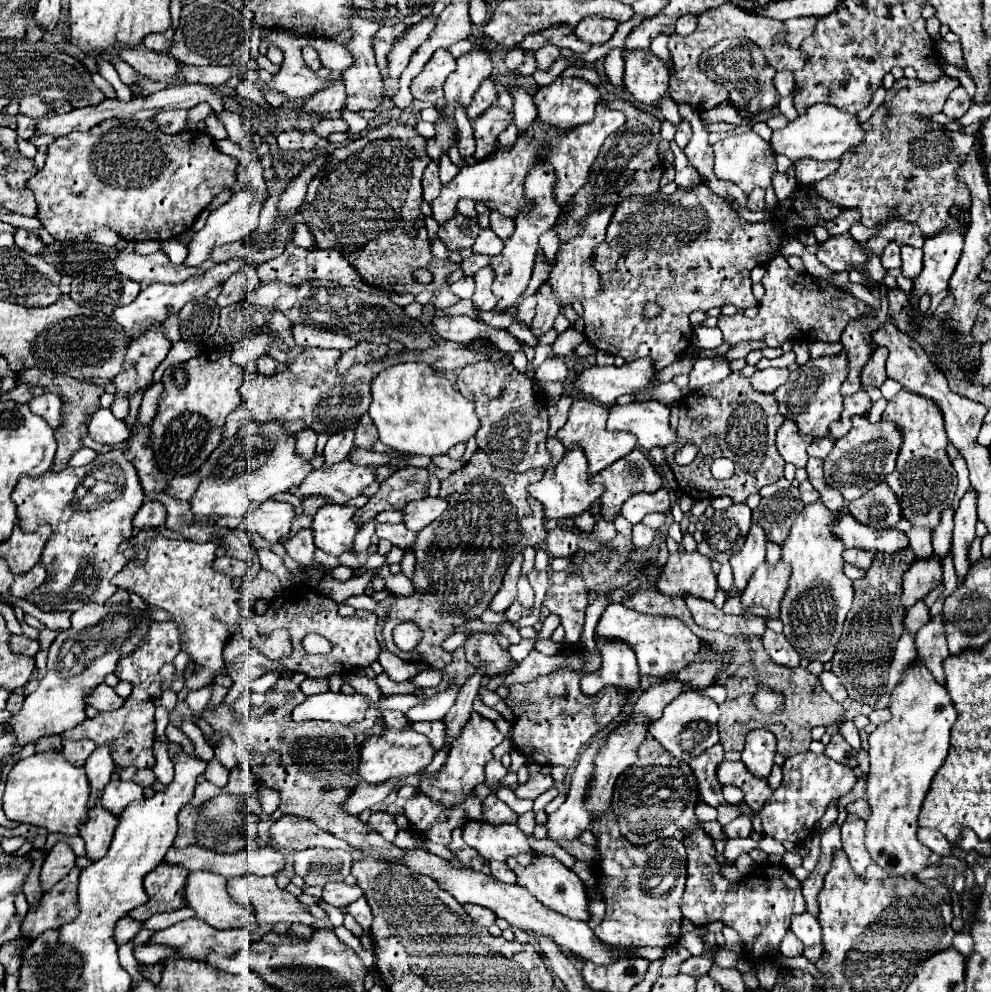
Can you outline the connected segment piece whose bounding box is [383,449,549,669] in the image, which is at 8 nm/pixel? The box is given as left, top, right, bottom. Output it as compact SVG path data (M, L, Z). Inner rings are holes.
M477 451L469 463L441 481L439 497L447 499L447 511L427 525L415 539L413 551L417 567L413 575L415 595L397 597L391 605L389 619L383 629L387 637L387 649L397 653L403 661L415 661L417 655L433 669L443 669L451 663L451 653L441 651L441 643L469 619L477 619L499 591L503 575L513 561L515 547L535 547L547 539L545 531L545 507L527 493L527 485L543 477L543 469L525 471L521 475L511 471L499 471L489 463L485 451ZM399 623L415 623L423 639L413 651L401 651L393 641L393 627Z

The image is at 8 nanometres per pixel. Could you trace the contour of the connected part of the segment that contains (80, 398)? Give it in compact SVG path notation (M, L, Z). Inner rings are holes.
M33 367L17 373L17 383L29 383L29 385L47 385L51 393L59 395L63 401L63 423L59 429L55 429L55 439L57 439L57 453L55 453L55 463L53 469L61 471L67 467L69 457L81 447L81 437L87 435L87 419L89 415L99 407L99 397L105 393L103 387L99 385L89 385L85 381L77 381L69 375L57 375L50 369L37 369Z

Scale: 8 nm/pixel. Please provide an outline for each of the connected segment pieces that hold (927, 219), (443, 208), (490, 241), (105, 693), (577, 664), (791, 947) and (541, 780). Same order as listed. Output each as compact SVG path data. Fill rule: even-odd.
M947 75L933 83L907 77L895 81L893 87L887 89L883 105L865 123L867 135L863 143L845 151L841 167L815 183L817 193L843 209L857 207L865 227L877 225L889 217L889 209L897 209L899 219L919 225L925 237L953 229L955 221L949 209L953 205L969 209L971 203L969 189L957 179L957 167L965 163L975 135L949 131L925 119L943 111L945 99L957 85L959 81ZM885 111L889 111L889 117ZM911 205L915 205L915 209Z
M599 101L595 109L595 119L591 123L579 125L573 131L557 131L557 127L549 127L547 123L541 123L535 119L531 127L527 127L527 133L519 135L517 141L511 147L501 147L497 143L497 151L493 155L485 157L483 161L477 161L473 165L467 165L459 171L447 185L443 185L441 195L433 199L433 217L439 223L445 223L451 219L457 211L457 201L461 197L471 197L473 201L483 201L489 209L495 209L507 217L517 215L521 207L525 207L525 173L529 173L529 167L537 163L537 159L549 159L549 165L555 169L555 195L557 203L567 203L587 181L591 175L591 167L605 143L605 139L611 133L617 133L625 125L625 115L621 111L609 109L607 101Z
M483 229L481 231L481 235L475 239L475 243L473 243L473 251L475 253L485 253L485 255L499 255L499 251L501 251L501 247L505 247L503 245L503 241L495 235L495 231L493 229Z
M101 683L85 701L87 705L93 705L97 711L117 711L117 707L125 703L125 699L119 697L115 689L111 689L107 683Z
M531 651L519 665L517 665L517 671L513 671L507 679L505 679L505 685L513 685L513 683L521 683L521 681L531 681L535 679L537 675L547 675L551 673L553 669L557 667L573 667L575 671L583 671L583 665L581 665L581 659L579 657L547 657L547 655L541 655L539 651Z
M787 933L785 939L781 941L781 947L779 947L779 951L781 951L785 957L797 957L797 955L803 955L803 949L805 949L805 945L803 945L793 933Z
M529 763L529 779L527 779L527 783L523 783L523 785L519 785L517 789L515 789L515 795L517 797L527 797L527 799L535 799L537 795L541 795L543 791L547 791L549 787L553 787L553 783L555 783L555 779L551 777L551 775L545 775L541 769L541 765L537 765L537 763Z

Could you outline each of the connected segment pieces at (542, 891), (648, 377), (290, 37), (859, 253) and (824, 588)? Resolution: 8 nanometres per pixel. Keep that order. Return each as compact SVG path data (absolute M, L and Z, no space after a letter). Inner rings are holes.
M535 853L527 867L521 867L515 859L507 859L507 865L517 875L517 885L525 887L545 907L549 907L549 909L553 909L565 917L571 917L571 919L579 919L579 921L589 919L589 913L587 913L589 901L585 897L585 887L583 887L581 879L571 869L567 869L559 859L555 859L553 855Z
M637 359L623 367L587 367L575 381L575 395L595 399L603 405L613 405L617 397L635 393L653 385L657 373L653 371L653 359Z
M282 29L272 30L269 37L261 40L260 54L264 54L264 48L271 43L275 43L282 50L284 59L275 79L267 81L269 87L275 87L291 101L301 101L301 99L309 99L311 95L315 95L317 91L325 89L331 83L327 79L319 79L313 71L305 67L301 59L301 47L307 45L307 37L293 35L293 32Z
M843 233L843 235L831 235L823 243L817 249L817 259L833 271L849 271L851 267L865 265L869 257L855 243L851 233Z
M815 501L803 507L803 511L797 515L789 537L783 543L783 561L787 561L791 565L791 577L789 577L789 587L787 593L781 601L781 621L785 625L783 635L787 637L787 641L795 647L795 651L807 659L807 661L829 661L835 653L835 645L841 637L843 631L843 621L847 617L847 611L851 609L851 601L853 601L853 581L843 573L843 549L845 545L841 543L841 539L833 539L833 533L829 531L829 523L833 523L833 519L837 519L837 515L843 515L843 511L829 511L825 507L825 503Z

